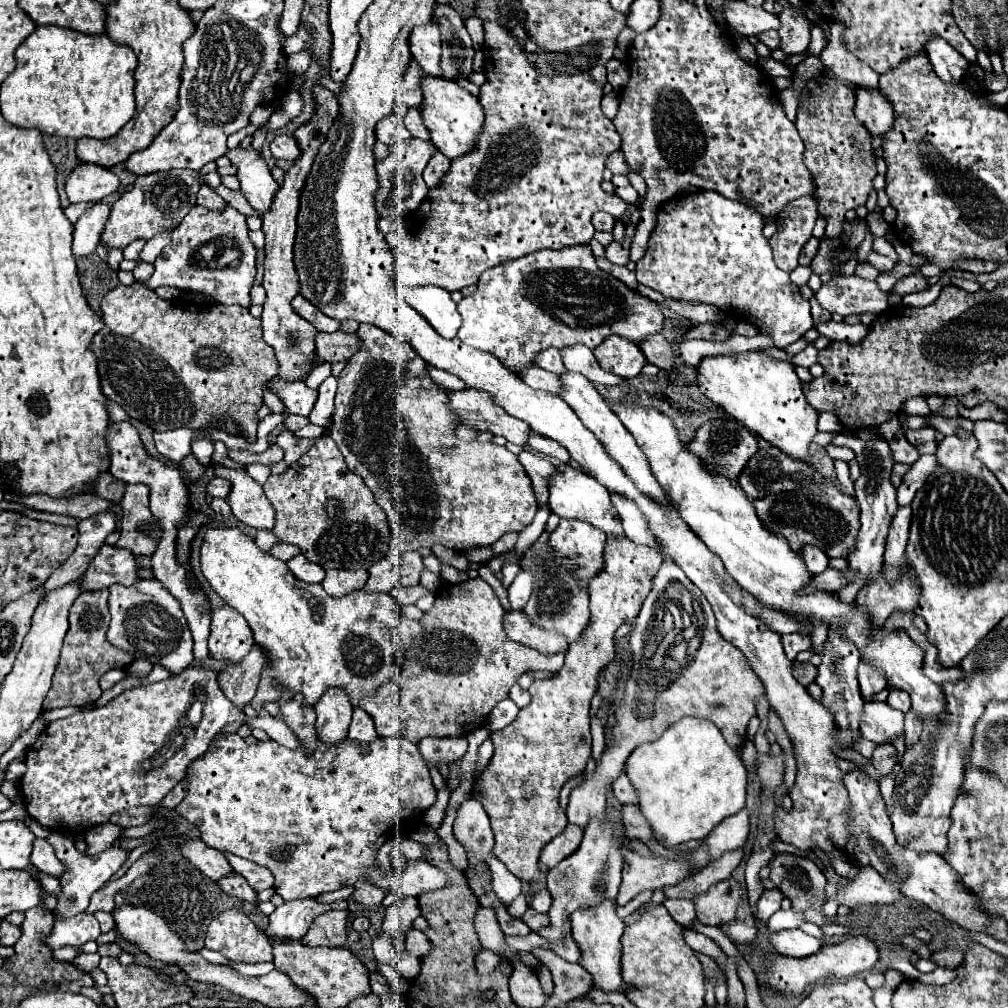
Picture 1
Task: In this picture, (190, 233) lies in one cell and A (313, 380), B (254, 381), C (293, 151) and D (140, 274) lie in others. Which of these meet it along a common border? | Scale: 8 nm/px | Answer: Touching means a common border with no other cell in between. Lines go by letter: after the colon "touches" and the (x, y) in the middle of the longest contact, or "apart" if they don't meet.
A: apart
B: touches (232, 304)
C: apart
D: touches (151, 274)

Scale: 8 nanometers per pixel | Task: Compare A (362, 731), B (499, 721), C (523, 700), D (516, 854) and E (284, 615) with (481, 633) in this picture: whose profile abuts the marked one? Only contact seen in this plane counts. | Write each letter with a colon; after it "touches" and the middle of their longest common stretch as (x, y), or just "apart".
A: touches (372, 718)
B: touches (493, 708)
C: touches (510, 689)
D: touches (562, 665)
E: touches (380, 685)

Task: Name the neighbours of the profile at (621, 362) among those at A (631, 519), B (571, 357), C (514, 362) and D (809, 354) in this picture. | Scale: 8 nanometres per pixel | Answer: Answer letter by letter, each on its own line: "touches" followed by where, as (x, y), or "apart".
A: apart
B: touches (603, 368)
C: touches (621, 337)
D: apart

